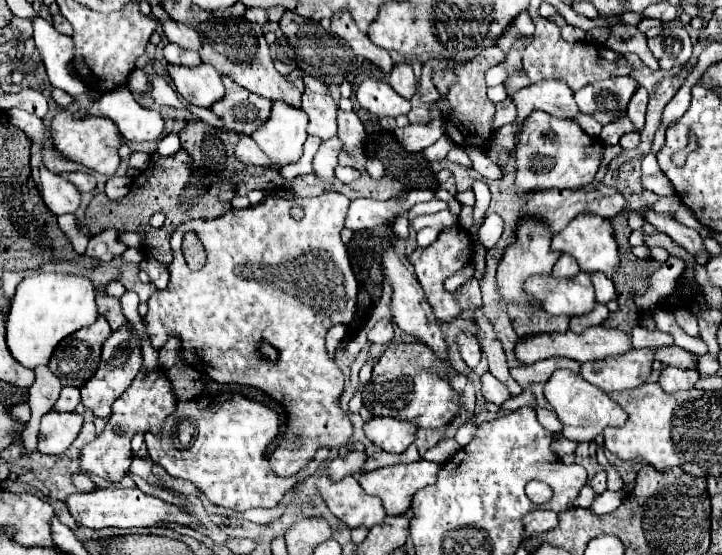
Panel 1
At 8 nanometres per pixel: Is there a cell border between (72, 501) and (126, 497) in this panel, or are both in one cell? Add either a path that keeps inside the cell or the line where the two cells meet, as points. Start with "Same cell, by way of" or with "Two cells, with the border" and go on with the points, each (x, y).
Same cell, by way of (99, 501)

